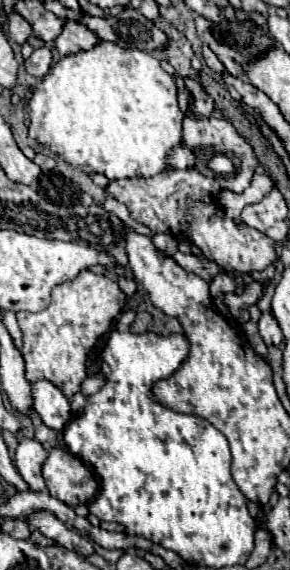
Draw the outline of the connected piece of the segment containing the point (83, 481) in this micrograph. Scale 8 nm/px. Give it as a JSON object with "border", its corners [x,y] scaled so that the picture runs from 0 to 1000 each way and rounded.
{"border":[[[207,784],[172,791],[145,819],[145,833],[159,840],[166,865],[241,889],[303,882],[338,861],[324,830],[269,802]]]}

